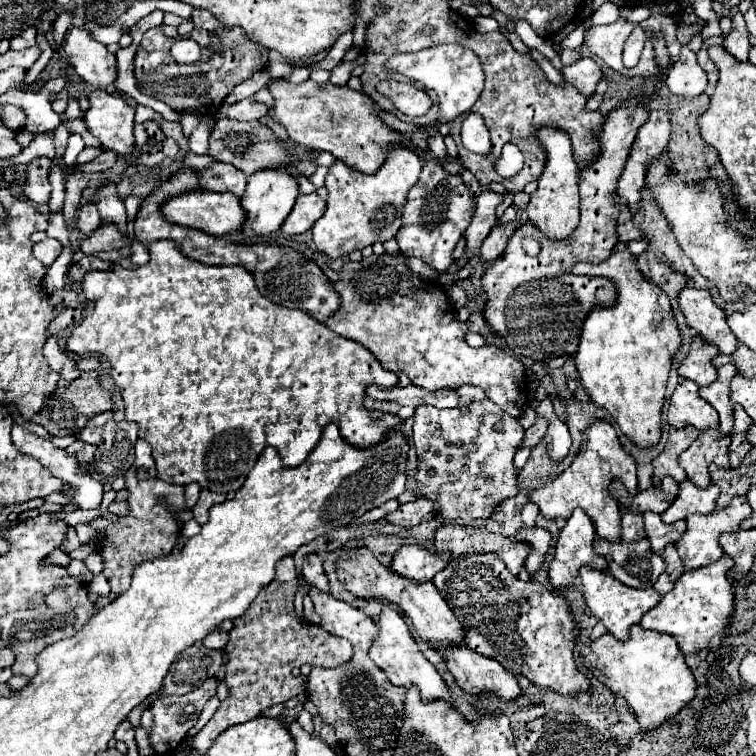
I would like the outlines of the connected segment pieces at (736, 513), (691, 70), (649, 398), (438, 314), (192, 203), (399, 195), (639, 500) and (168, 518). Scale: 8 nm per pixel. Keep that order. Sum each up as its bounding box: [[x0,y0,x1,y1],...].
[[677,497,751,569],[665,47,707,99],[567,251,683,447],[325,255,529,419],[161,189,245,237],[311,149,423,259],[609,477,679,513],[91,441,185,595]]

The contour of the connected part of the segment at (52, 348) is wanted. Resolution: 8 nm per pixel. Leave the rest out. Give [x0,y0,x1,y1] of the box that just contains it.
[43,337,67,373]

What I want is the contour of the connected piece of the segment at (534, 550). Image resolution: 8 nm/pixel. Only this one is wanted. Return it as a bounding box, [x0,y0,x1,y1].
[515,527,551,575]

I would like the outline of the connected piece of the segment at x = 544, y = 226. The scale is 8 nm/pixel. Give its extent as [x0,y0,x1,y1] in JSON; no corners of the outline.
[527,127,579,241]

